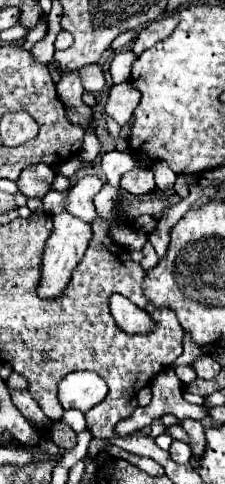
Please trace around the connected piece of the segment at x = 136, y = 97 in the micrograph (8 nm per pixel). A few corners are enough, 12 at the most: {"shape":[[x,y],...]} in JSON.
{"shape":[[130,82],[112,86],[106,112],[122,128],[140,92]]}

